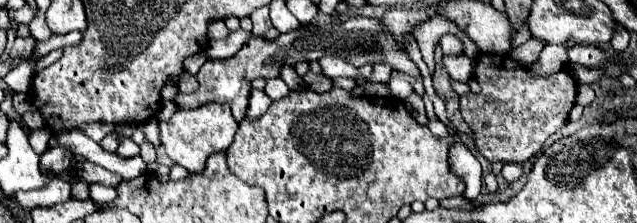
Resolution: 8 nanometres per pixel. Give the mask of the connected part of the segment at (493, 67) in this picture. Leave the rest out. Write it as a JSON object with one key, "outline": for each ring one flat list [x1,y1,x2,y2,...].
{"outline":[[479,54,477,62,483,64,483,72,477,72,479,84,491,86,481,86,481,94,471,92,461,96,461,116,473,130,477,150,489,162,523,164,567,122,567,114,575,104,577,84,563,70,549,78,533,78,531,72,517,64,511,56]]}

